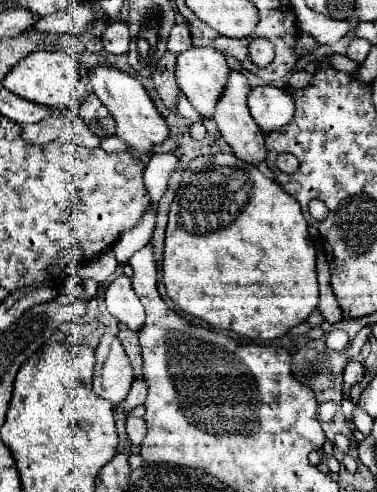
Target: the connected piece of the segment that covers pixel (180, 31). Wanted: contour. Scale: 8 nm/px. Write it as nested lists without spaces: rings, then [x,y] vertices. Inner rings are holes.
[[[177,23],[173,29],[171,29],[171,37],[167,41],[167,51],[173,51],[173,53],[183,53],[191,47],[191,33],[189,33],[189,27],[183,25],[183,23]]]

